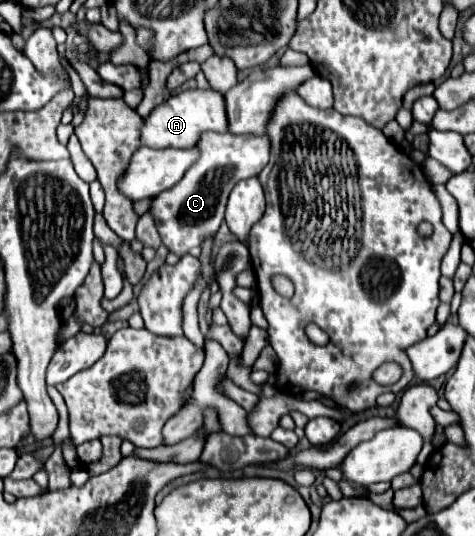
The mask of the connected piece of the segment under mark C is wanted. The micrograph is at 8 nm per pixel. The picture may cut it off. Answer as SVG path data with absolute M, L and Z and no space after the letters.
M205 132L199 140L201 156L183 176L183 180L159 194L153 204L151 212L157 222L157 230L161 234L163 244L169 252L177 256L185 256L189 248L201 246L203 238L215 234L223 222L225 204L233 186L241 180L257 176L269 162L271 142L263 136L235 136L235 134L219 134L219 132Z

